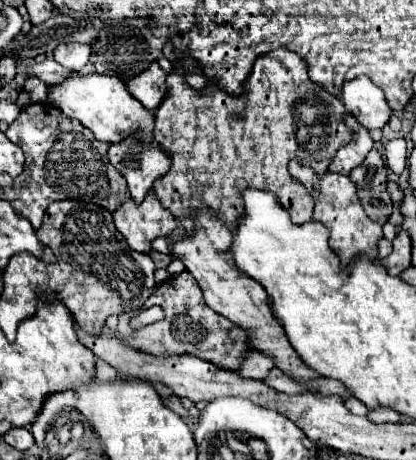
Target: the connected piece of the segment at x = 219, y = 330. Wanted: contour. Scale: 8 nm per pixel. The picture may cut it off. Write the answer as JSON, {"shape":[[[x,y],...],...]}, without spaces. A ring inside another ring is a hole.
{"shape":[[[183,271],[179,277],[169,277],[167,281],[159,283],[153,289],[153,295],[149,297],[147,305],[159,305],[165,311],[165,319],[157,321],[153,325],[147,325],[139,331],[133,331],[129,327],[129,319],[133,313],[121,313],[117,335],[133,349],[151,353],[151,355],[195,355],[203,361],[209,361],[217,367],[235,371],[239,369],[241,361],[245,359],[249,347],[247,333],[233,325],[223,315],[215,313],[211,307],[207,307],[203,299],[203,291],[197,285],[195,277],[189,271]]]}

